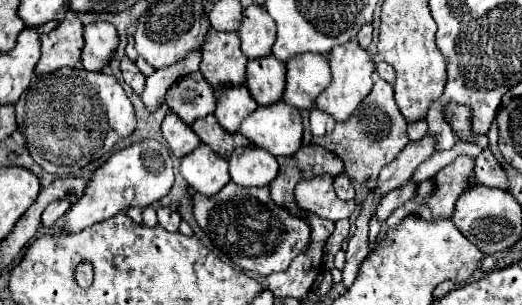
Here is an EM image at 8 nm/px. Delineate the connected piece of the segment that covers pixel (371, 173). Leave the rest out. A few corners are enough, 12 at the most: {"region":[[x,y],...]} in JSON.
{"region":[[375,79],[349,121],[313,137],[367,189],[409,143],[393,87]]}

